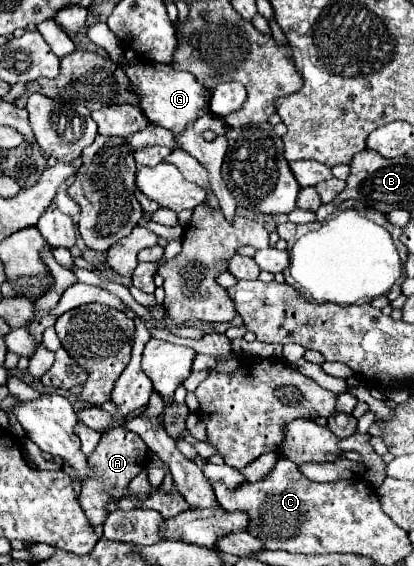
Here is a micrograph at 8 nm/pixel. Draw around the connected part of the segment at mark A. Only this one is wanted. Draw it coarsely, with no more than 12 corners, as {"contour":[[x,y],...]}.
{"contour":[[123,426],[101,434],[79,504],[105,524],[111,488],[145,468],[147,444]]}

